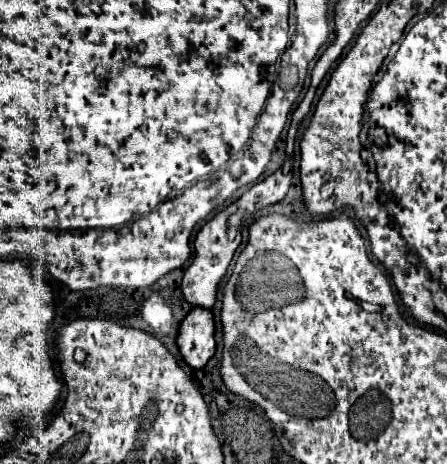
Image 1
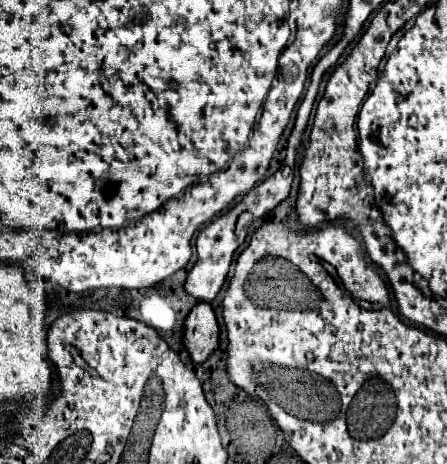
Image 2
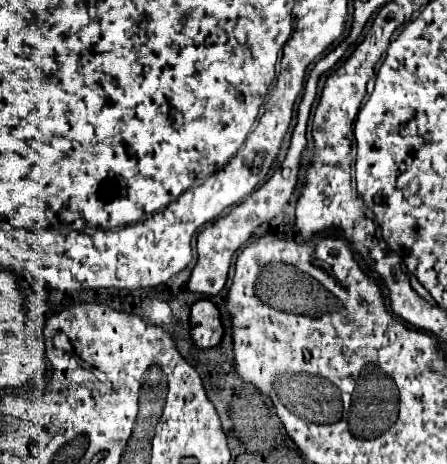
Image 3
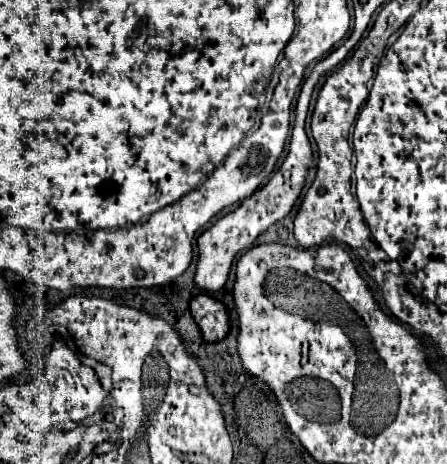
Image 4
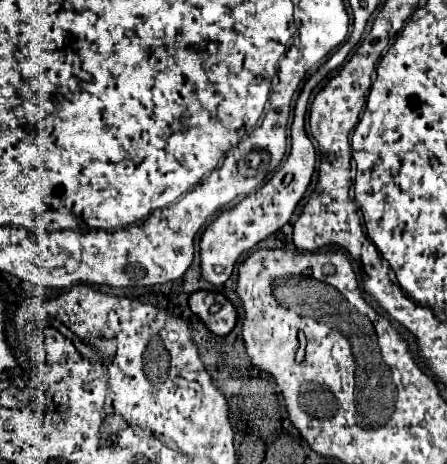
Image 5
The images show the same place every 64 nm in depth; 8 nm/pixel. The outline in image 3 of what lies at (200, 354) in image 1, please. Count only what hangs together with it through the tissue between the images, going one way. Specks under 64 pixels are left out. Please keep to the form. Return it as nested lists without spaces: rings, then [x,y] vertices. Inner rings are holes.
[[[198,300],[190,312],[190,338],[196,348],[208,350],[220,344],[222,340],[222,322],[220,312],[210,300]]]

